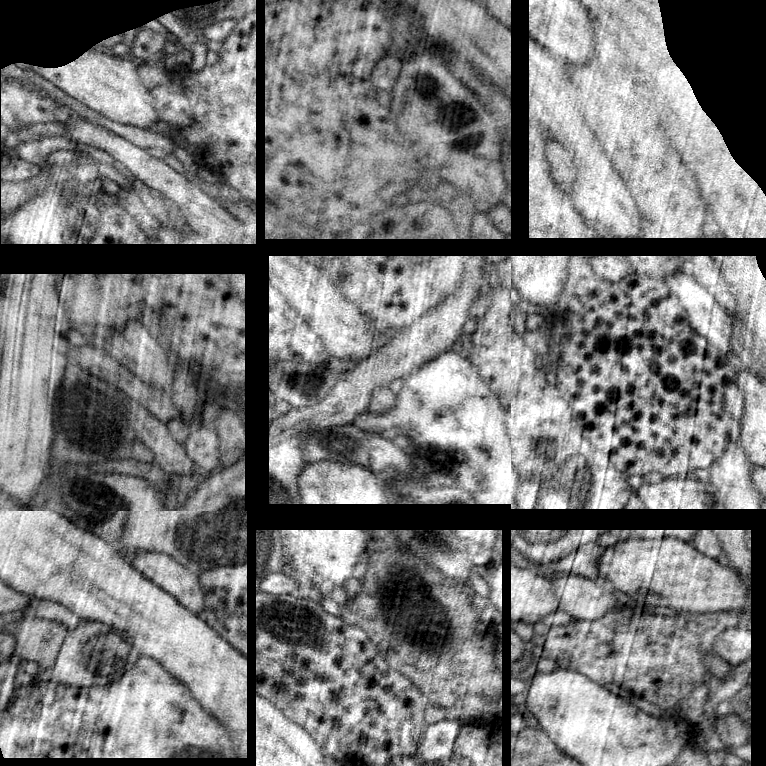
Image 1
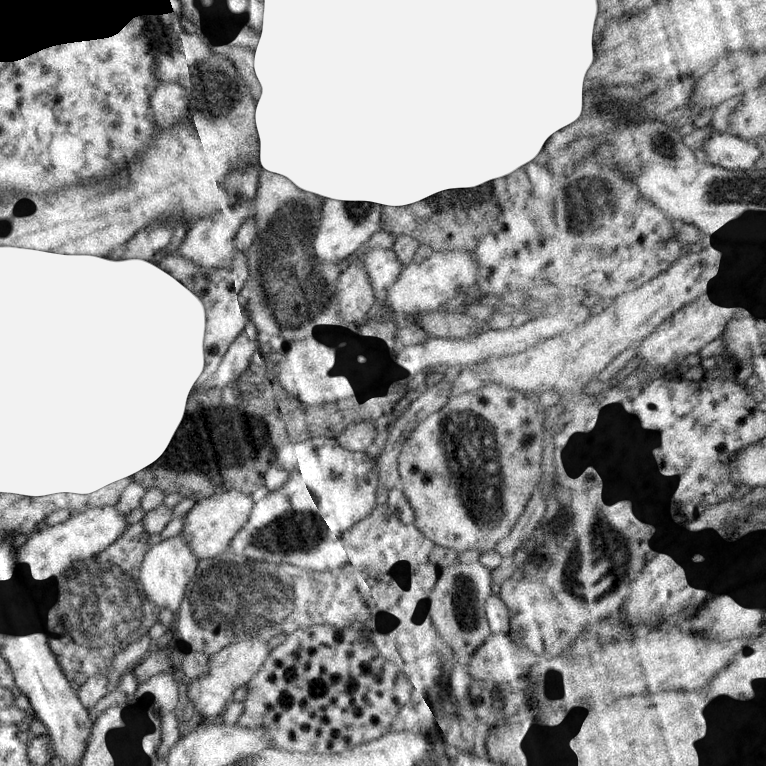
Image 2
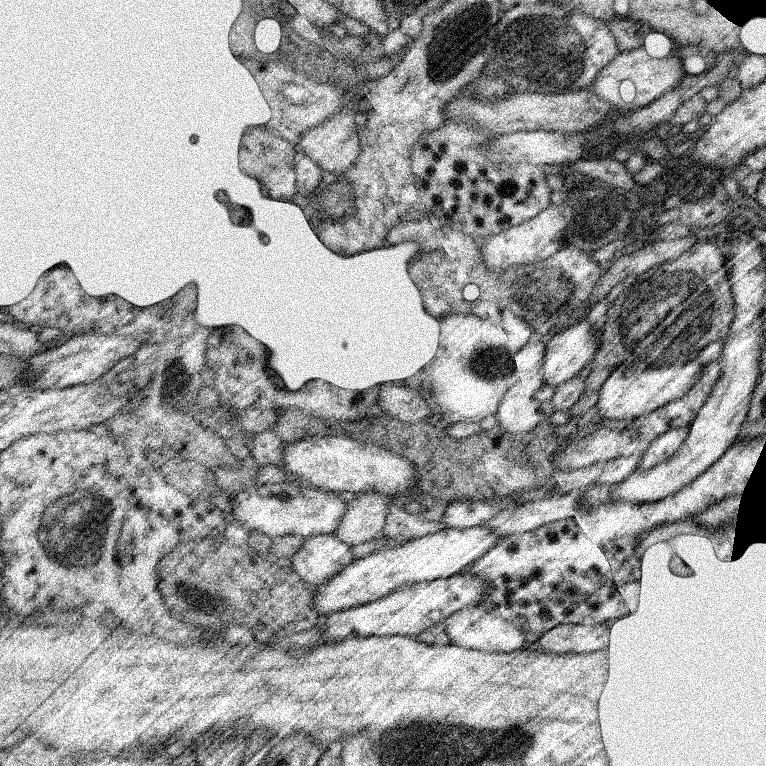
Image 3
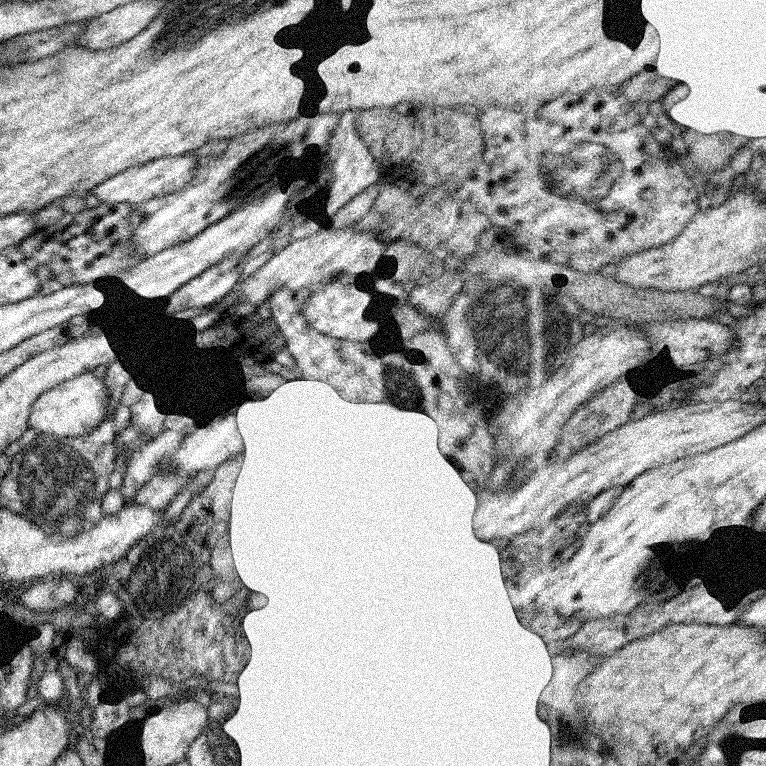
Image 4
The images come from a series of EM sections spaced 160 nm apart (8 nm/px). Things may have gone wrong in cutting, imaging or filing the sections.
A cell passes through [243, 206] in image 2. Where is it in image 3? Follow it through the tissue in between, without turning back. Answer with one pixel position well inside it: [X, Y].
[475, 628]

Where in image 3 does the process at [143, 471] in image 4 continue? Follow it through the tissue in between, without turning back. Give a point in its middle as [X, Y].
[648, 255]

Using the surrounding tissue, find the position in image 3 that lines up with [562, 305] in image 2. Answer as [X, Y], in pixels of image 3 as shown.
[142, 444]

